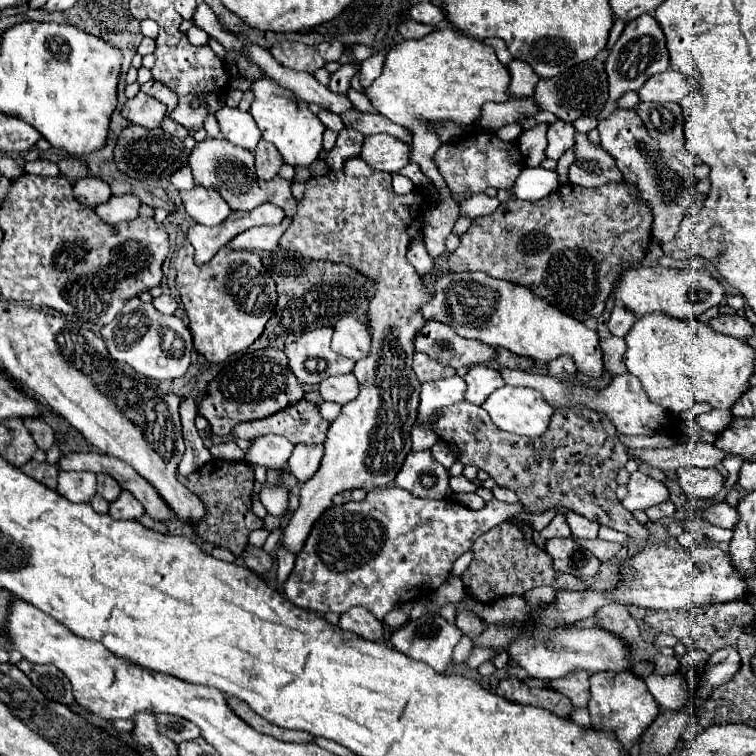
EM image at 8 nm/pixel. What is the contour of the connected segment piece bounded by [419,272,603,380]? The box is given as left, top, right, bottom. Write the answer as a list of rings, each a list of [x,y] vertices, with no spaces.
[[[461,272],[437,278],[433,298],[425,302],[419,312],[425,320],[451,326],[463,338],[479,340],[493,348],[507,348],[517,356],[535,360],[535,364],[549,364],[559,356],[571,356],[579,374],[593,380],[603,374],[603,358],[595,330],[569,318],[569,314],[553,310],[553,306],[541,302],[531,290],[491,278],[485,272]]]

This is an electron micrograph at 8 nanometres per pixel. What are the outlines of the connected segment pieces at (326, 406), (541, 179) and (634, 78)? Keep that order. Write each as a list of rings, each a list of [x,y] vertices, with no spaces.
[[[323,402],[321,406],[319,406],[319,410],[321,410],[321,418],[323,420],[327,420],[329,424],[339,416],[339,412],[341,412],[341,406],[339,404],[335,404],[335,402]]]
[[[539,166],[537,168],[523,168],[523,172],[519,174],[510,194],[507,190],[498,190],[497,198],[500,202],[506,202],[513,197],[535,202],[535,200],[547,198],[557,188],[559,188],[559,184],[557,184],[555,170],[543,170]]]
[[[641,16],[635,18],[633,22],[629,22],[623,30],[623,34],[619,36],[619,40],[615,42],[615,46],[611,48],[611,54],[605,62],[607,68],[607,76],[609,76],[609,98],[603,106],[603,110],[599,112],[597,120],[605,120],[609,118],[615,110],[617,110],[617,100],[631,90],[639,90],[643,86],[643,82],[647,78],[651,78],[653,74],[665,72],[669,68],[669,56],[667,56],[667,46],[665,46],[665,36],[659,30],[659,24],[653,16]]]

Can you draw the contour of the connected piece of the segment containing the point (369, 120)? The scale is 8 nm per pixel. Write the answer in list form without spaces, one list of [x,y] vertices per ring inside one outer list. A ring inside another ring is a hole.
[[[357,110],[347,111],[340,114],[345,128],[354,128],[359,130],[361,134],[369,136],[369,134],[377,134],[377,132],[389,132],[397,138],[401,138],[403,142],[411,144],[411,132],[405,130],[403,126],[397,126],[393,122],[389,122],[387,118],[379,114],[364,113]]]

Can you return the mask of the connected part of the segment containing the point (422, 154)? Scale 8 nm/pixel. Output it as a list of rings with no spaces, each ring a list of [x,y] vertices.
[[[415,134],[415,142],[411,144],[411,156],[409,160],[415,162],[421,172],[433,180],[433,184],[437,186],[437,190],[443,190],[443,182],[441,182],[441,174],[439,170],[433,166],[433,154],[435,150],[441,146],[441,142],[437,142],[437,138],[429,138],[429,134]]]

